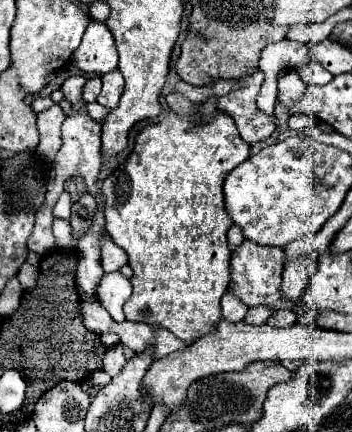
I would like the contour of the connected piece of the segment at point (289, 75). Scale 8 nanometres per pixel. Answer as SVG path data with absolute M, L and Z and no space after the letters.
M281 70L279 74L279 102L283 106L289 106L295 98L301 96L301 92L305 92L305 84L301 80L301 76L295 70Z

